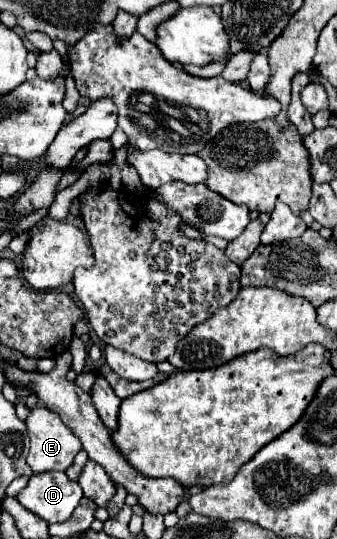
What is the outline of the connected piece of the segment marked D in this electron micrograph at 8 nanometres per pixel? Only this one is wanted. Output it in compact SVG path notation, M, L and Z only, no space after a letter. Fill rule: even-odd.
M62 471L36 473L16 499L46 523L62 523L78 507L84 497L80 485L70 481Z

